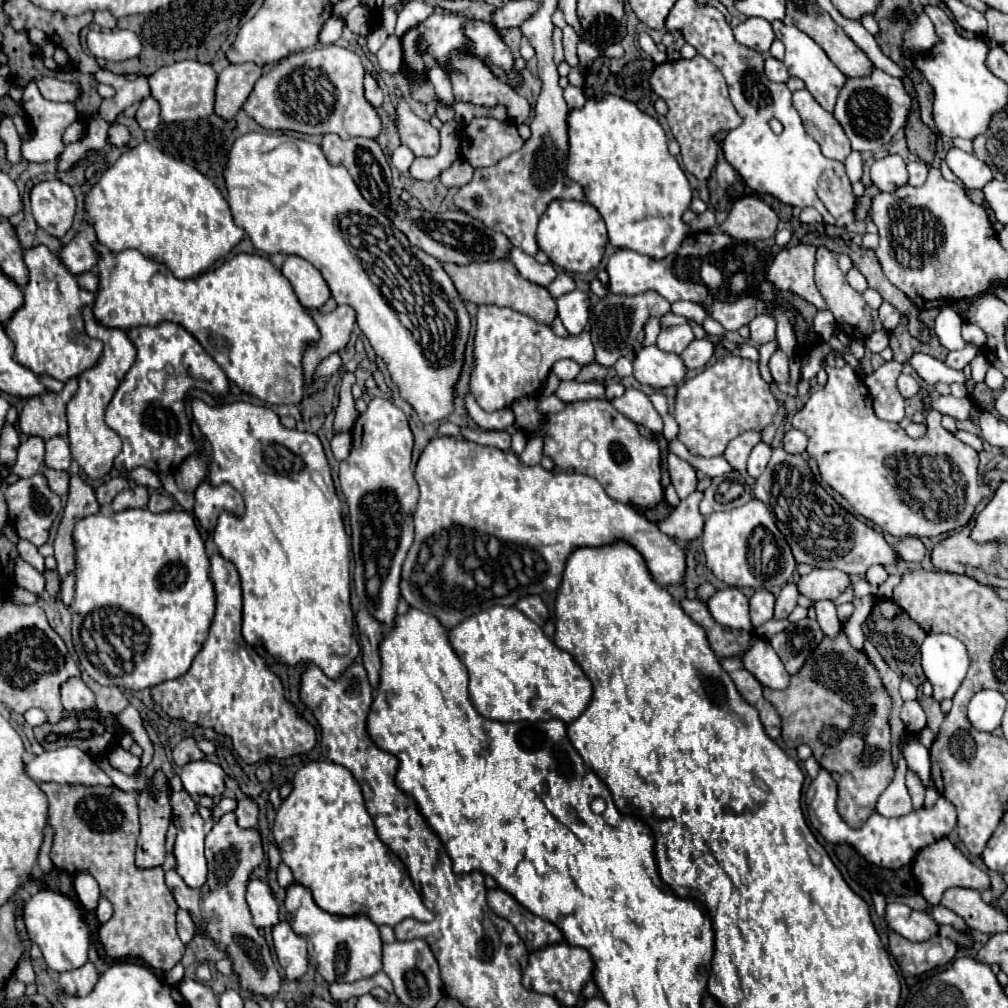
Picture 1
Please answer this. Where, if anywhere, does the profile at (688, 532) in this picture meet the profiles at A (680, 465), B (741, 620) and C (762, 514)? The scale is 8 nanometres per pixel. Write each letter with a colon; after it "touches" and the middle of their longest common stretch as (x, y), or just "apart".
A: touches (689, 494)
B: apart
C: touches (703, 527)

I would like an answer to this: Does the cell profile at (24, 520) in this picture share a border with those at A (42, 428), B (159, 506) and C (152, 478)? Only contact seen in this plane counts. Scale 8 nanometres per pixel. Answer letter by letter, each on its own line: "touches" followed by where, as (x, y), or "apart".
A: apart
B: apart
C: apart

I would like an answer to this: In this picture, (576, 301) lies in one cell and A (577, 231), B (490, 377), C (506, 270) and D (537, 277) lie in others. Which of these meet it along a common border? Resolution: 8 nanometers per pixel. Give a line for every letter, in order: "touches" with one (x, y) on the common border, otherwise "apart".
A: apart
B: touches (578, 333)
C: touches (556, 307)
D: apart

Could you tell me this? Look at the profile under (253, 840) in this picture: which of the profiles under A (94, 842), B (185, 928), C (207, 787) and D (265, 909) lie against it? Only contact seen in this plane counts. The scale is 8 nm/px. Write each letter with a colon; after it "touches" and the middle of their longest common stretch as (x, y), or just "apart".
A: touches (170, 891)
B: touches (189, 913)
C: apart
D: touches (249, 908)

